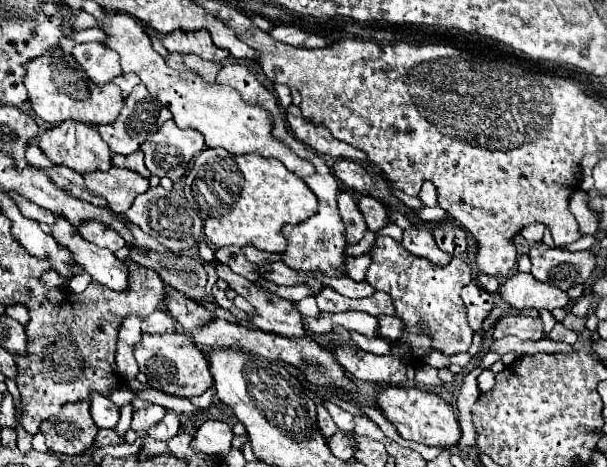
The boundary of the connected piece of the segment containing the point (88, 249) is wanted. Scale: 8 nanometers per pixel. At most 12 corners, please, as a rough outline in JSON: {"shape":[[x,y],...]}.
{"shape":[[65,218],[51,236],[77,254],[81,268],[113,290],[129,288],[131,274],[111,250],[75,236]]}

